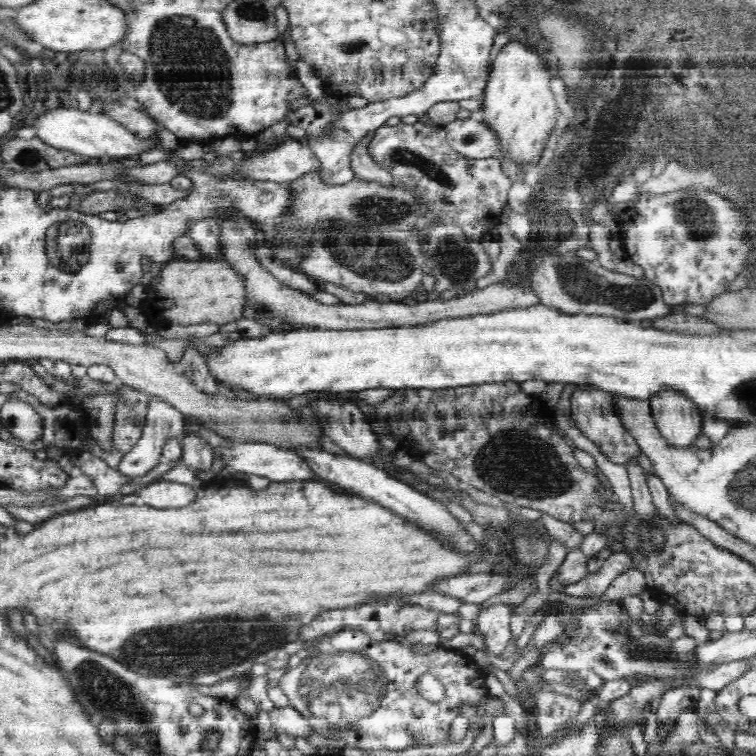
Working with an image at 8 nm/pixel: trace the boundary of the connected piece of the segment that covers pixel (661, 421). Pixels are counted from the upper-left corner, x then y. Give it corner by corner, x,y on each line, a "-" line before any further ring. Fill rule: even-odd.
660,391
648,400
660,434
674,447
692,447
702,435
703,415
692,399
678,391

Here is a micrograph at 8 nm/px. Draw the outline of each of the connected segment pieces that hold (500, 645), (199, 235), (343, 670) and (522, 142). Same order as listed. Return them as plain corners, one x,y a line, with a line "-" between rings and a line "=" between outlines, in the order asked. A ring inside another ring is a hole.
500,603
480,611
476,633
482,633
484,636
483,651
486,654
500,655
504,652
512,638
509,626
513,610
512,606
=
205,219
196,223
189,223
189,232
194,244
205,258
216,258
220,260
221,226
216,219
=
346,628
331,632
324,635
322,640
316,640
316,644
308,644
308,648
300,648
297,653
300,657
300,664
296,664
296,668
290,669
280,680
279,688
284,692
284,695
290,700
291,706
296,709
309,722
309,728
312,728
312,733
316,736
327,737
328,740
340,740
340,744
346,744
348,748
359,748
368,752
396,752
396,750
404,750
413,746
432,746
433,744
443,743
448,740
448,730
452,720
458,716
460,706
474,707
480,704
480,700
489,694
486,692
486,674
487,670
478,666
472,656
464,655
462,648
444,648
439,643
438,648
428,648
428,652
416,652
416,648
412,648
414,644
408,644
408,640
404,640
404,636
390,635
388,640
375,640
374,637
368,636
368,633
363,629
-
422,674
432,674
436,679
442,682
445,687
445,698
440,703
430,703
430,701
420,697
416,691
416,680
=
512,40
492,57
491,71
484,88
484,122
504,140
506,160
522,166
538,164
550,134
556,126
556,100
550,89
552,71
547,69
545,56
532,49
526,40

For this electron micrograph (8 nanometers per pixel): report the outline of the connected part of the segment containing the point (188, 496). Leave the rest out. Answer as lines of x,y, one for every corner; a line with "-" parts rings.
156,480
138,493
140,503
157,509
175,509
188,506
196,500
197,492
188,484

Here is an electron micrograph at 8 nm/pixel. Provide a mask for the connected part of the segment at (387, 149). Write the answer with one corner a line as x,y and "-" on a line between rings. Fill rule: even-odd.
421,121
412,125
403,122
396,126
384,125
375,130
375,135
376,158
374,161
387,170
398,184
415,190
429,211
440,219
453,222
469,239
480,241
484,237
492,237
490,233
501,223
502,208
508,205
508,194
512,186
512,182
500,167
500,161
496,158
469,159
460,155
451,147
445,130
432,130

